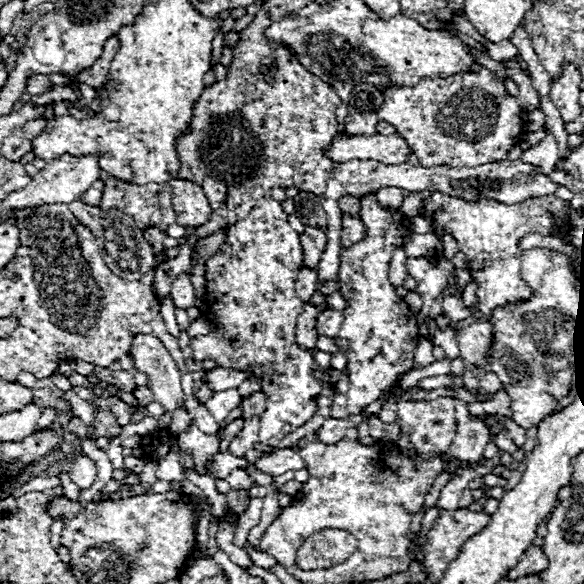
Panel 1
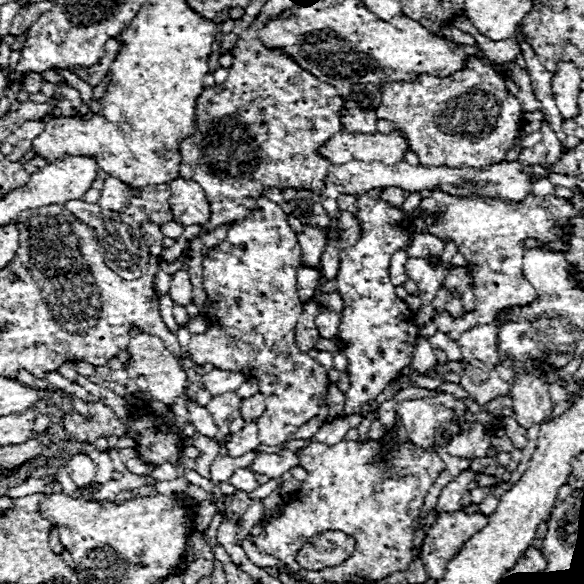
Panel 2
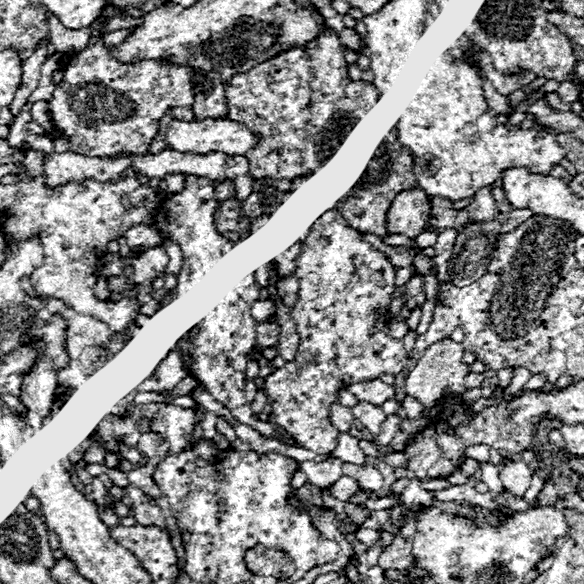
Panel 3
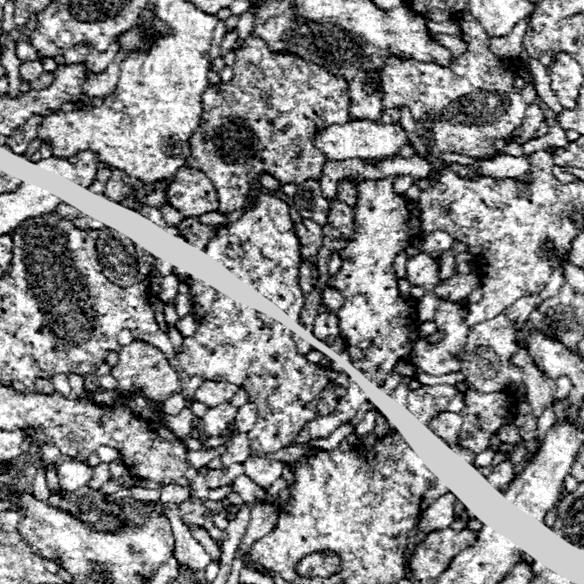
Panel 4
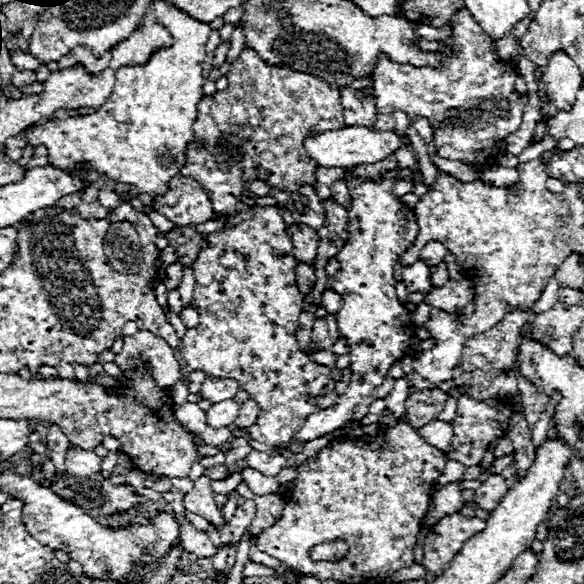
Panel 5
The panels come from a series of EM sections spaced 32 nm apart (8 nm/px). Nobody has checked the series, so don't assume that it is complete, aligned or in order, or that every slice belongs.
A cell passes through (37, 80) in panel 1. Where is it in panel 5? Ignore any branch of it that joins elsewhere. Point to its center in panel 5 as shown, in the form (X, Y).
(21, 78)

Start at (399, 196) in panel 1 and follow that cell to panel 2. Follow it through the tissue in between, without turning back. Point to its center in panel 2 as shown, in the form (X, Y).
(394, 195)

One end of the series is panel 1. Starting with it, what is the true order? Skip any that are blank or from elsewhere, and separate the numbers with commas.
1, 2, 3, 4, 5

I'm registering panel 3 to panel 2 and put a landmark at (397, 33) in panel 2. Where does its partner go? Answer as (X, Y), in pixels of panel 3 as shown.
(171, 20)

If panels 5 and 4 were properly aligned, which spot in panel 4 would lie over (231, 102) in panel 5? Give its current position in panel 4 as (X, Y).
(236, 94)

